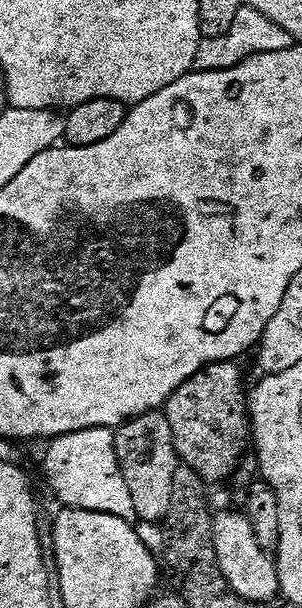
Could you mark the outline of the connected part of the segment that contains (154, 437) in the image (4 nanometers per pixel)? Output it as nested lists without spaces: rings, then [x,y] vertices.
[[[154,411],[132,417],[116,430],[116,434],[119,467],[123,479],[127,479],[127,491],[131,491],[137,521],[164,522],[171,511],[171,487],[175,487],[175,471],[179,464],[171,423],[167,423],[164,412]]]

